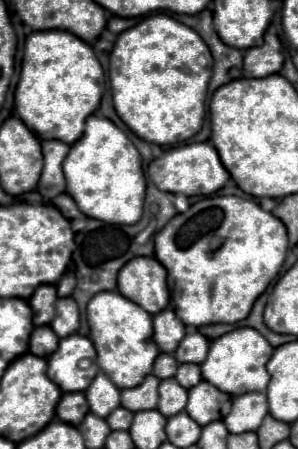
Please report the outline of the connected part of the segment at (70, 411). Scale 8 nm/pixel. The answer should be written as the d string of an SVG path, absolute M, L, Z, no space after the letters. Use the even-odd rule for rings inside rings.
M84 393L62 395L62 401L56 407L56 415L60 417L60 421L70 423L70 425L80 425L86 413L88 413L88 403L86 403Z

